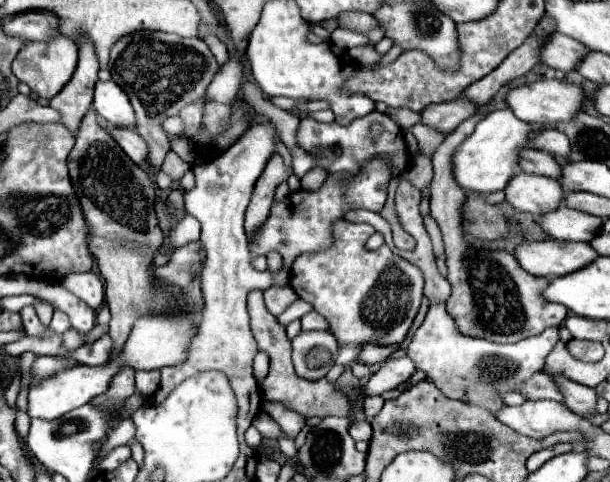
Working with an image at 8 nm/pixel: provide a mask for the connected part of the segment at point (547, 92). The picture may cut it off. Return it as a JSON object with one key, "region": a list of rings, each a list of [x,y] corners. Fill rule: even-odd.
{"region":[[[544,79],[544,81],[536,81],[530,85],[518,85],[518,87],[510,87],[506,93],[506,107],[512,109],[512,113],[526,121],[526,123],[534,123],[534,125],[554,125],[558,121],[570,121],[570,117],[574,113],[580,111],[580,103],[582,103],[582,89],[576,85],[570,85],[566,81],[558,81],[558,79]]]}

